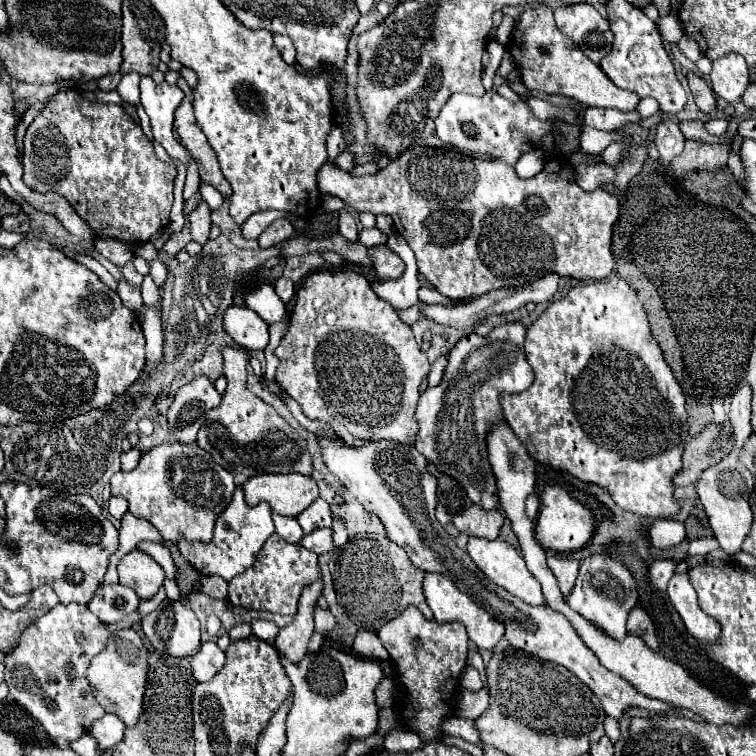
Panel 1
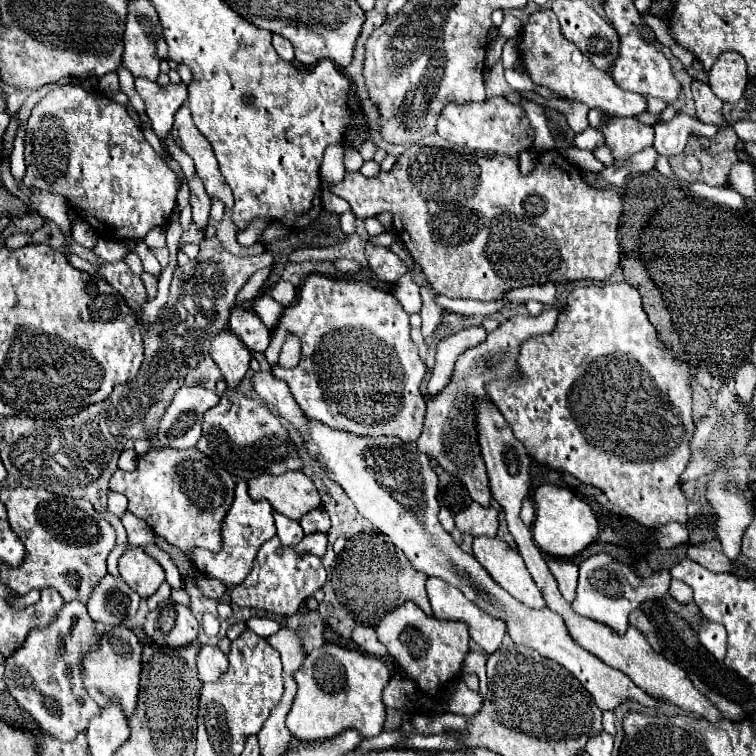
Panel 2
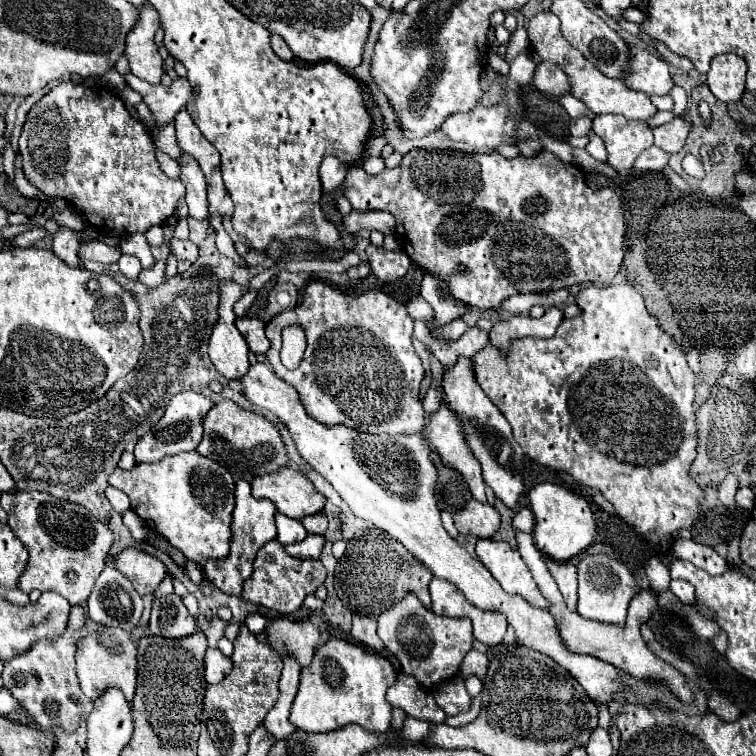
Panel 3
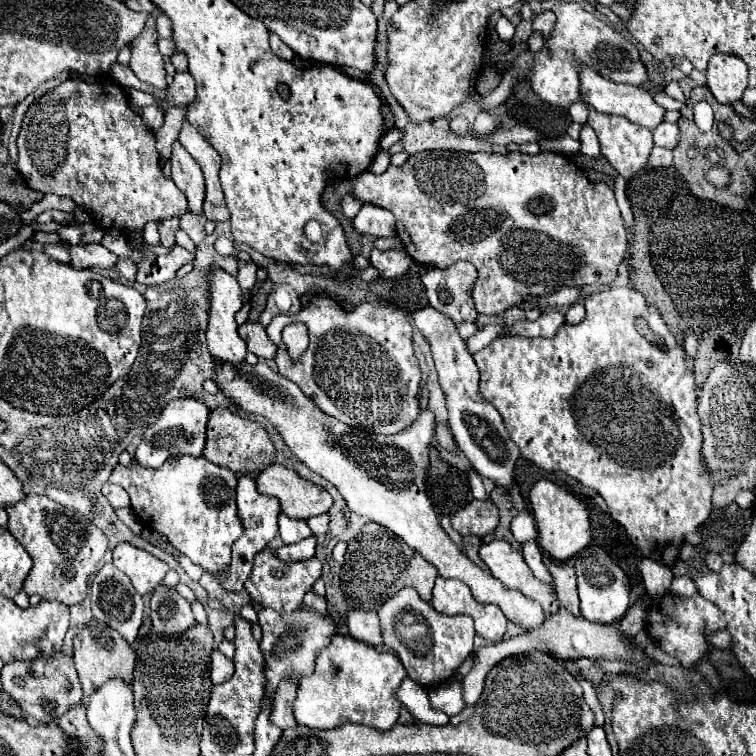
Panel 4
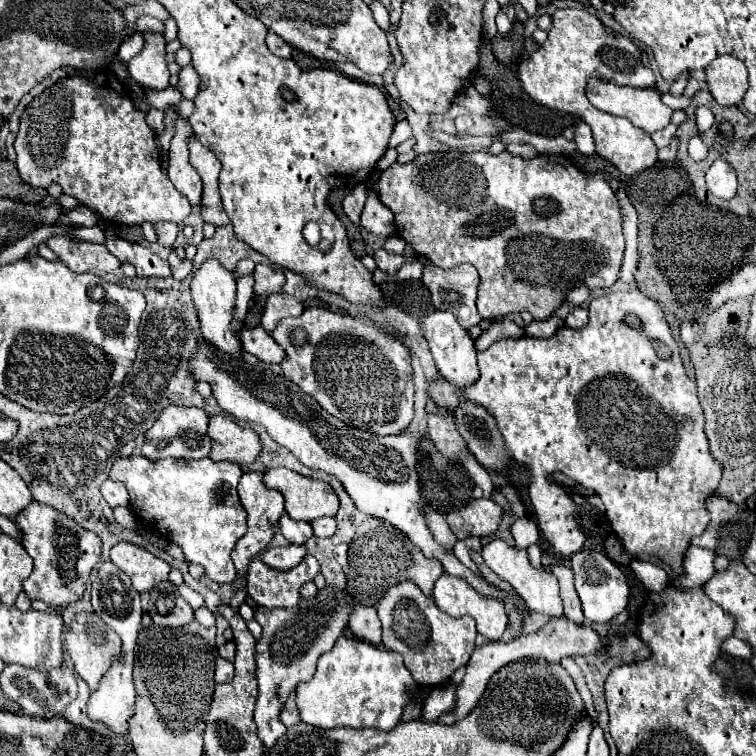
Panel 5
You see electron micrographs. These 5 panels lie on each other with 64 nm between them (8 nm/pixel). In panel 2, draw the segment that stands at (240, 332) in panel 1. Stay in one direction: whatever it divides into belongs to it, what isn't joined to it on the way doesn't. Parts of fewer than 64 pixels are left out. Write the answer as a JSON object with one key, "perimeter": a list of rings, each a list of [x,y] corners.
{"perimeter":[[[234,306],[230,310],[228,328],[246,344],[250,352],[264,352],[270,344],[270,330],[258,318],[256,312]]]}

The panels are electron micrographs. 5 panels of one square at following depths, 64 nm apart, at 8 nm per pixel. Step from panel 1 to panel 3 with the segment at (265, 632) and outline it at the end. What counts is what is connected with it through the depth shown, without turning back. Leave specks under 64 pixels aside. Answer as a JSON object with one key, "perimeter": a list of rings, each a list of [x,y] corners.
{"perimeter":[[[250,614],[244,624],[246,624],[248,630],[254,632],[254,634],[262,634],[262,632],[266,632],[266,628],[268,628],[268,620],[266,620],[262,614]]]}

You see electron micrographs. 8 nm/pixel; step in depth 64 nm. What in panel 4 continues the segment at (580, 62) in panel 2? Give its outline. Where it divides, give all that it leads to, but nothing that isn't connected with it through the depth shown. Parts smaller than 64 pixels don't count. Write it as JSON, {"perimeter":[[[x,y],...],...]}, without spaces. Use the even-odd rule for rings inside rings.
{"perimeter":[[[544,10],[542,14],[534,16],[534,20],[532,20],[532,32],[538,32],[538,34],[542,34],[544,40],[548,40],[548,36],[552,34],[554,24],[556,24],[554,12],[552,10]],[[580,64],[580,98],[586,104],[590,104],[596,112],[626,116],[630,122],[646,126],[648,130],[654,130],[662,122],[662,116],[664,116],[664,108],[660,108],[652,100],[652,94],[648,90],[640,86],[630,86],[630,84],[616,84],[608,78],[602,78],[598,72],[594,72],[586,64]]]}

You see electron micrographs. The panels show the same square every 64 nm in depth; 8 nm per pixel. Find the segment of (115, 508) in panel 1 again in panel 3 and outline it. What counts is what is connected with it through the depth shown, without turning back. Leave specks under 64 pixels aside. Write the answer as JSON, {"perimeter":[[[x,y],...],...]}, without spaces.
{"perimeter":[[[112,486],[106,488],[106,498],[108,498],[110,506],[112,506],[118,514],[122,514],[122,512],[126,512],[126,510],[130,508],[130,500],[128,500],[128,496],[126,496],[124,492],[112,488]]]}

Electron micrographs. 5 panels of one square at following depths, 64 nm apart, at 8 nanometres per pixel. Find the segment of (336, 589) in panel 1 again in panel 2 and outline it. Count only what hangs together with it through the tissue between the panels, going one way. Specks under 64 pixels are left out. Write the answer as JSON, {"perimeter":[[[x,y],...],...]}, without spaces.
{"perimeter":[[[358,514],[358,532],[346,532],[344,538],[348,540],[350,546],[346,546],[340,554],[334,554],[332,546],[328,544],[326,556],[322,558],[322,564],[328,572],[328,580],[324,584],[326,598],[320,604],[320,616],[324,618],[326,624],[328,624],[328,594],[336,598],[340,608],[346,608],[346,612],[354,622],[374,626],[374,628],[378,626],[378,622],[386,612],[396,610],[400,604],[408,600],[416,602],[416,606],[420,606],[428,616],[432,616],[430,602],[424,588],[424,582],[428,576],[424,572],[414,570],[408,564],[408,558],[404,556],[404,552],[400,552],[400,548],[396,548],[388,540],[388,536],[384,536],[382,532],[380,536],[362,536],[360,514]]]}

